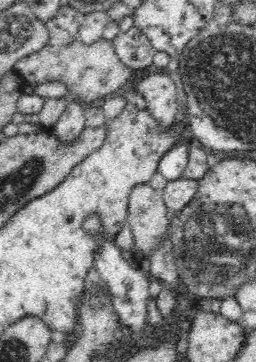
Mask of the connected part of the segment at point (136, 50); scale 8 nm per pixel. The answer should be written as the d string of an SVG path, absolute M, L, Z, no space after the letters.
M136 26L126 33L120 32L112 43L118 58L133 71L153 65L153 58L158 53L150 39Z

